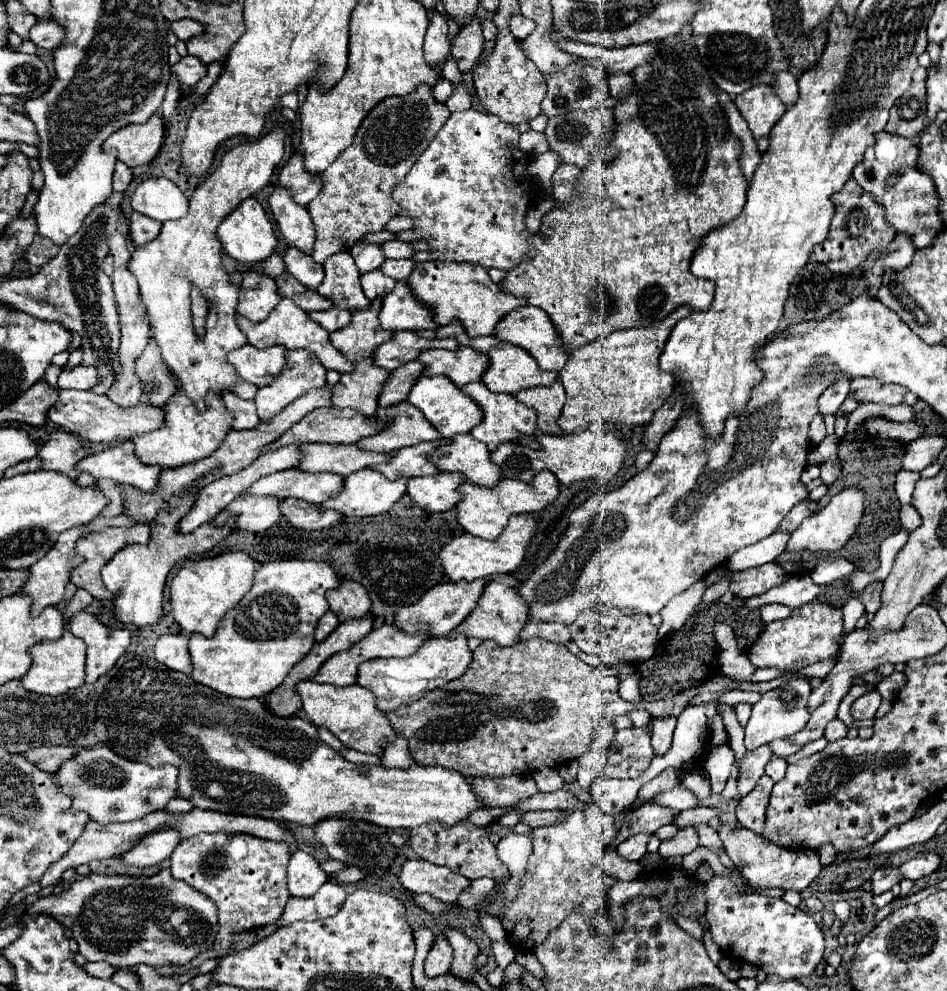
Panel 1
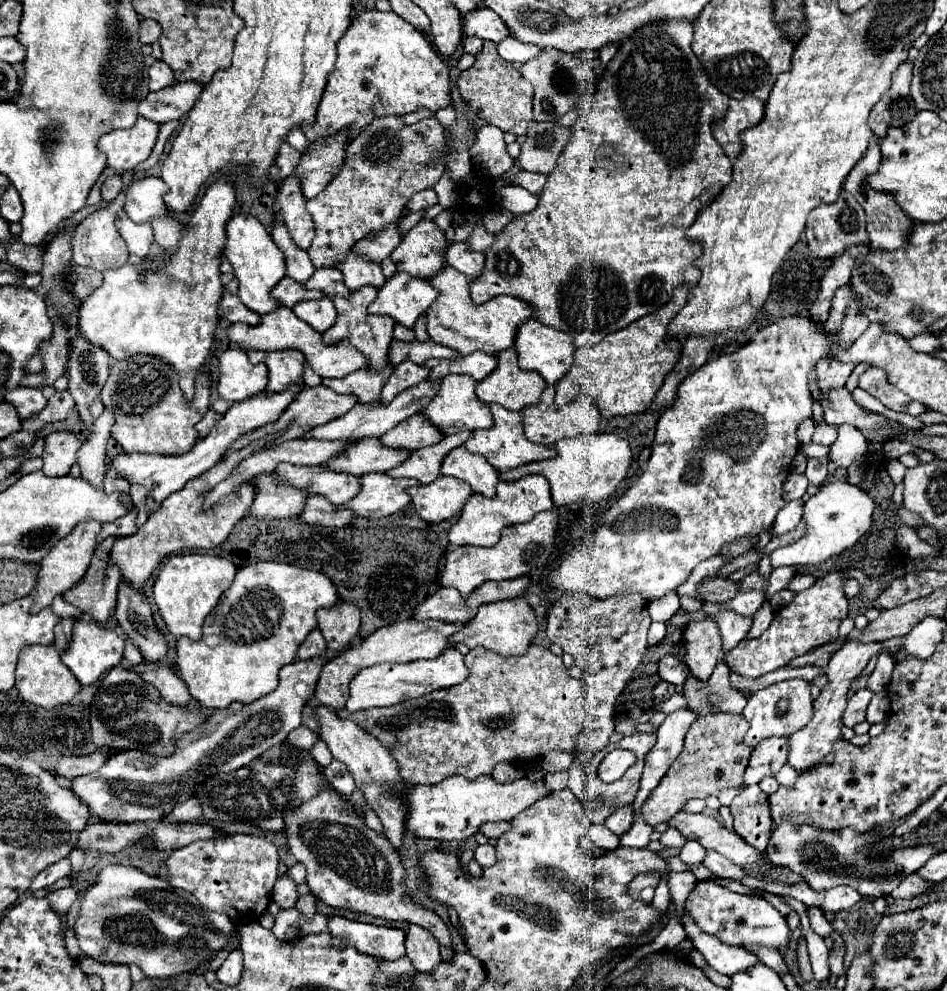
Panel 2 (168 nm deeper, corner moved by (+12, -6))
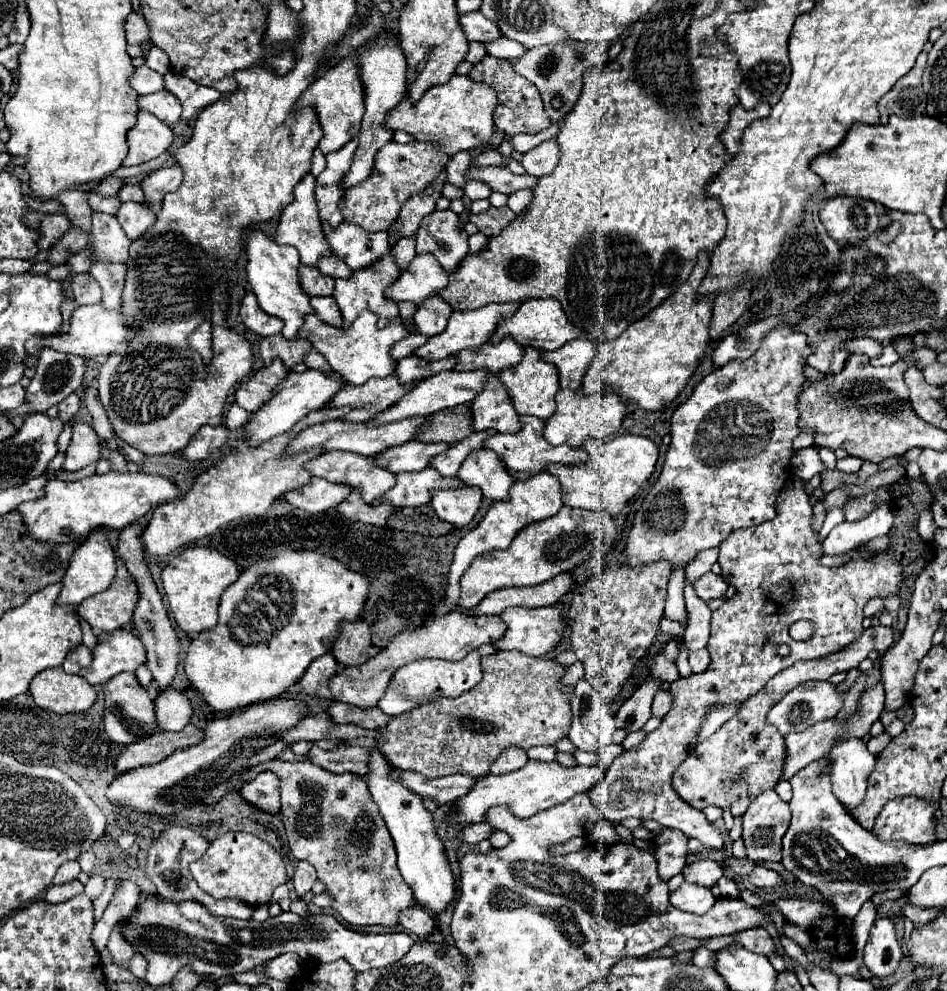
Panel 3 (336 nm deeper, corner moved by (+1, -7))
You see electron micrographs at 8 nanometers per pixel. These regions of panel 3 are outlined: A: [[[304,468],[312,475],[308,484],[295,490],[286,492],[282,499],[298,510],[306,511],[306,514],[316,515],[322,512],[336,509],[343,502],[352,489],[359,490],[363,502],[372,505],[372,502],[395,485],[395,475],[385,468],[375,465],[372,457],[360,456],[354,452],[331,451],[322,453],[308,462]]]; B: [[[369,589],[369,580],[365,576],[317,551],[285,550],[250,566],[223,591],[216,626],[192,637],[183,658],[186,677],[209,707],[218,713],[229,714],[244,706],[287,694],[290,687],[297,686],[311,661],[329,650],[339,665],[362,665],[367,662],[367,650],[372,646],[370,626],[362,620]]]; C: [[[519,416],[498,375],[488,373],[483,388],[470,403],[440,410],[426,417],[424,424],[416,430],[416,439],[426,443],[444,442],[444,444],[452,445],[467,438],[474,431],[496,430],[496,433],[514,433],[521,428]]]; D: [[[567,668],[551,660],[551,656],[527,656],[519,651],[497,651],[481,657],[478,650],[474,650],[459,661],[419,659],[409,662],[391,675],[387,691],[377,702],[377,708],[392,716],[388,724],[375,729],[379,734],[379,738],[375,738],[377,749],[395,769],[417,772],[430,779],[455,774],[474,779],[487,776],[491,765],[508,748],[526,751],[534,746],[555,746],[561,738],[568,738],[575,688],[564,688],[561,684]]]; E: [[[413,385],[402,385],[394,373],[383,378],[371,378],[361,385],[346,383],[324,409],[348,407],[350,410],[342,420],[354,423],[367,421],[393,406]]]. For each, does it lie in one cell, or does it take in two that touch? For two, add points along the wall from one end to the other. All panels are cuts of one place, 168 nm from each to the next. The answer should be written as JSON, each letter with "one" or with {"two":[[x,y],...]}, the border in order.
{"A":{"two":[[312,476],[323,477],[331,482],[343,483],[352,488]]},"B":{"two":[[361,619],[344,620],[338,626],[338,633],[332,643],[332,649]]},"C":{"two":[[469,403],[471,425],[474,430]]},"D":{"two":[[481,657],[481,678],[472,687],[457,696],[437,697],[392,717]]},"E":"one"}

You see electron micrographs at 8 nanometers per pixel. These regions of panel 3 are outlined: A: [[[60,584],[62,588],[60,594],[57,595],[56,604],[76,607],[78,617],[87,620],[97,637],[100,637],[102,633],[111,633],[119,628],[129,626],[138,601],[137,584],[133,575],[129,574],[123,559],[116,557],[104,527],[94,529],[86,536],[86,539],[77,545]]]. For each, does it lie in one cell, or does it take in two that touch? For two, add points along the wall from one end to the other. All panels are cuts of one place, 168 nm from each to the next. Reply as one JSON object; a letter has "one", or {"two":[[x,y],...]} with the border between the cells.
{"A":{"two":[[116,557],[114,578],[110,584],[101,591],[85,598],[77,607]]}}

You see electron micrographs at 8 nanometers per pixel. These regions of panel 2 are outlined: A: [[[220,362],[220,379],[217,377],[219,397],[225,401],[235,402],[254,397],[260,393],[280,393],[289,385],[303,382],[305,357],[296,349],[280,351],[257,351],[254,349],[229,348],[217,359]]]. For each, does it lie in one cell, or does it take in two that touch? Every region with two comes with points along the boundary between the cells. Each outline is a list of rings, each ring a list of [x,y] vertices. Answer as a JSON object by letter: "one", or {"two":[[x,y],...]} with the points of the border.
{"A":{"two":[[246,350],[246,355],[251,361],[261,361],[267,367],[268,380],[265,390]]}}

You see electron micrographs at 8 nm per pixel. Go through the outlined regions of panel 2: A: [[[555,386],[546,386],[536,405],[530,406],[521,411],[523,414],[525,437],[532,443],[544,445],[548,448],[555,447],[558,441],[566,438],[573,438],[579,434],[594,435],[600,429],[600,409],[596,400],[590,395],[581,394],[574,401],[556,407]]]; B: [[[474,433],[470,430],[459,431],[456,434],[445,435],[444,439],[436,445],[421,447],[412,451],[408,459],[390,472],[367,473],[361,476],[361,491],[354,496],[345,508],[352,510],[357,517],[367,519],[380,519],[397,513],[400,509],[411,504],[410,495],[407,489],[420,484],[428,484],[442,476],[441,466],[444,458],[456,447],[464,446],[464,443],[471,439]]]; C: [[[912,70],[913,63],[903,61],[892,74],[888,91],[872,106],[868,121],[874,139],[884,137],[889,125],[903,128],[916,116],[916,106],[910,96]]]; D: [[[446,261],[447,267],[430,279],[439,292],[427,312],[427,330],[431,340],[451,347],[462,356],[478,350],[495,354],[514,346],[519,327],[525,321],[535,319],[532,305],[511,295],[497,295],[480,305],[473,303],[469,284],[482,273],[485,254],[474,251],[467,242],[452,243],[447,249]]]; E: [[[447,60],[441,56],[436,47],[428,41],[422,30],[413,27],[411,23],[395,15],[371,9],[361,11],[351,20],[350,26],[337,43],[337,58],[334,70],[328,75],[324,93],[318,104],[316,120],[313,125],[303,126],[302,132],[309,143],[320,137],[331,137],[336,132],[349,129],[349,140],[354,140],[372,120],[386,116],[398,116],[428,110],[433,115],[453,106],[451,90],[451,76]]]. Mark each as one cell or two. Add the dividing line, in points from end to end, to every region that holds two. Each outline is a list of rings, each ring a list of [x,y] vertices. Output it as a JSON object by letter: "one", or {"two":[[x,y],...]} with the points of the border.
{"A":"one","B":{"two":[[388,473],[394,477],[416,478],[421,483]]},"C":"one","D":{"two":[[447,266],[453,266],[469,280]]},"E":"one"}

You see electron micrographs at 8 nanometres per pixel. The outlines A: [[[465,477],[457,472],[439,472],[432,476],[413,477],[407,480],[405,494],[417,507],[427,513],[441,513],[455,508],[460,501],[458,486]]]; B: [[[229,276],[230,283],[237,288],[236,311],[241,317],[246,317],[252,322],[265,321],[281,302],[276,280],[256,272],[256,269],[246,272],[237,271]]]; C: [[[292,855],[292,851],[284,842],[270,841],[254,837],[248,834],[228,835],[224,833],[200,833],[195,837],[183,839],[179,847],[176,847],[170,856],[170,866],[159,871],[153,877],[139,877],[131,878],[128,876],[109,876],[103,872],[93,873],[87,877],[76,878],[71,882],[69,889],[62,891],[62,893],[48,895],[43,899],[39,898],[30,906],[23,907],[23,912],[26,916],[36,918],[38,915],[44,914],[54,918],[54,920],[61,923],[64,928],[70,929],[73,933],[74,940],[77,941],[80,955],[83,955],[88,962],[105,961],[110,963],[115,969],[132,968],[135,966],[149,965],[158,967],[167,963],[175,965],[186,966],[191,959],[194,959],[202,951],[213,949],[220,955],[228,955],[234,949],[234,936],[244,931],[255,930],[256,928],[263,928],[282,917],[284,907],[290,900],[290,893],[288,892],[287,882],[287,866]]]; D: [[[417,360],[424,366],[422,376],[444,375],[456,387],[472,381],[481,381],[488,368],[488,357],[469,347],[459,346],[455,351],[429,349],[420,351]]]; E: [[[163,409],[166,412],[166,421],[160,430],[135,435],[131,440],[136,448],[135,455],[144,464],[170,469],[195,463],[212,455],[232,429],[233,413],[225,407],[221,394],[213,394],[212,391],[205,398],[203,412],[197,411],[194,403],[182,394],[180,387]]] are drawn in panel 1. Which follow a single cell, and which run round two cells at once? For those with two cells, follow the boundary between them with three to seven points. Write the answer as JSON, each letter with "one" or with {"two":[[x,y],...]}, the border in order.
{"A":"one","B":"one","C":{"two":[[169,868],[174,878],[183,880],[207,896],[214,904],[217,929],[211,948]]},"D":"one","E":"one"}

